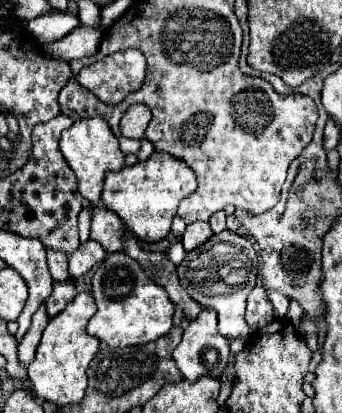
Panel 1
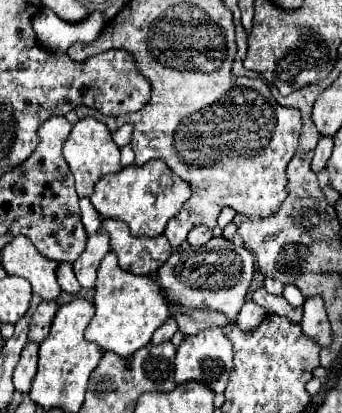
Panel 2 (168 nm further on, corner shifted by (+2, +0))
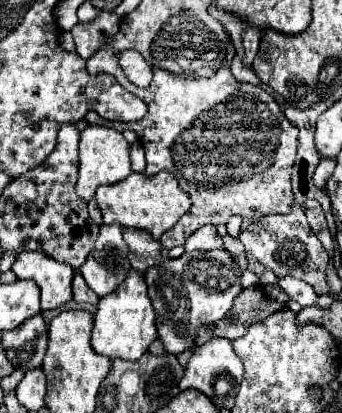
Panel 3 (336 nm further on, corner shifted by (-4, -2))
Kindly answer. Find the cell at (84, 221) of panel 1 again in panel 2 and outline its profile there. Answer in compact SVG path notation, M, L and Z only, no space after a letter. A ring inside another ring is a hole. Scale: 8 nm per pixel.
M80 199L80 211L82 211L82 225L84 225L86 233L88 235L96 233L98 227L100 227L100 223L102 223L102 217L98 215L98 211L90 203L90 199Z

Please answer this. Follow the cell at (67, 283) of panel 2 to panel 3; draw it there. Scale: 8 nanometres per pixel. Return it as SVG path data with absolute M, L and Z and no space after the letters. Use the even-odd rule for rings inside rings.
M80 273L74 275L74 283L72 285L74 285L74 301L78 301L78 303L92 303L92 305L98 303L98 295L92 289L88 289L88 285L80 277Z

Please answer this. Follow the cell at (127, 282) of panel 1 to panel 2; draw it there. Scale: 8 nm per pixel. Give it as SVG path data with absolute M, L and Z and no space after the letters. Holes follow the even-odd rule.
M112 251L102 259L98 267L94 307L96 315L86 327L86 339L100 345L102 351L114 351L120 357L128 357L140 347L148 345L154 331L170 317L168 301L164 299L158 283L152 277L142 277L124 271L118 265L116 253Z

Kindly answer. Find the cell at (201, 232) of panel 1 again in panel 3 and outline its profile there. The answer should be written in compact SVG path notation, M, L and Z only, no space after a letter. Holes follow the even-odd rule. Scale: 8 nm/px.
M204 225L198 229L190 239L186 241L186 251L212 251L212 249L222 249L222 237L216 233L214 225Z

